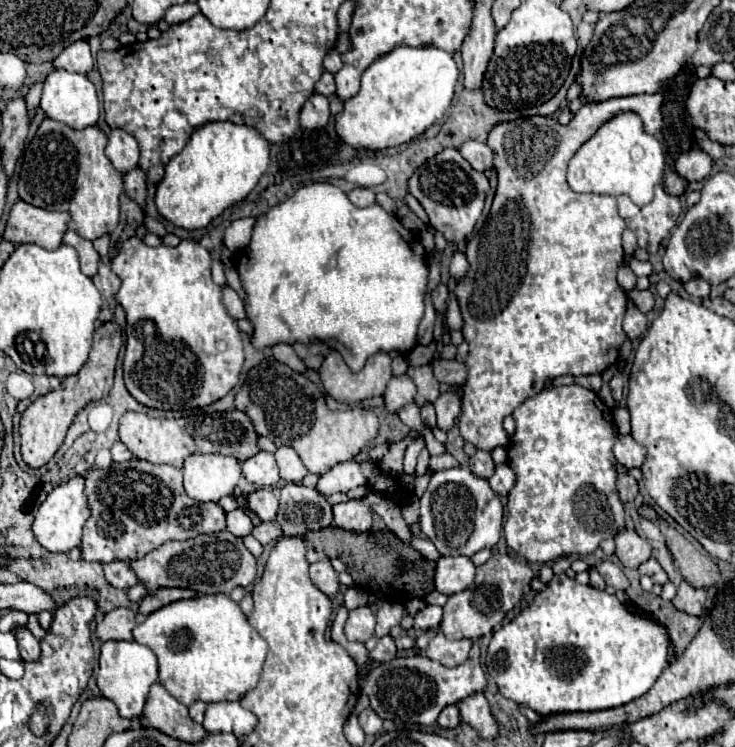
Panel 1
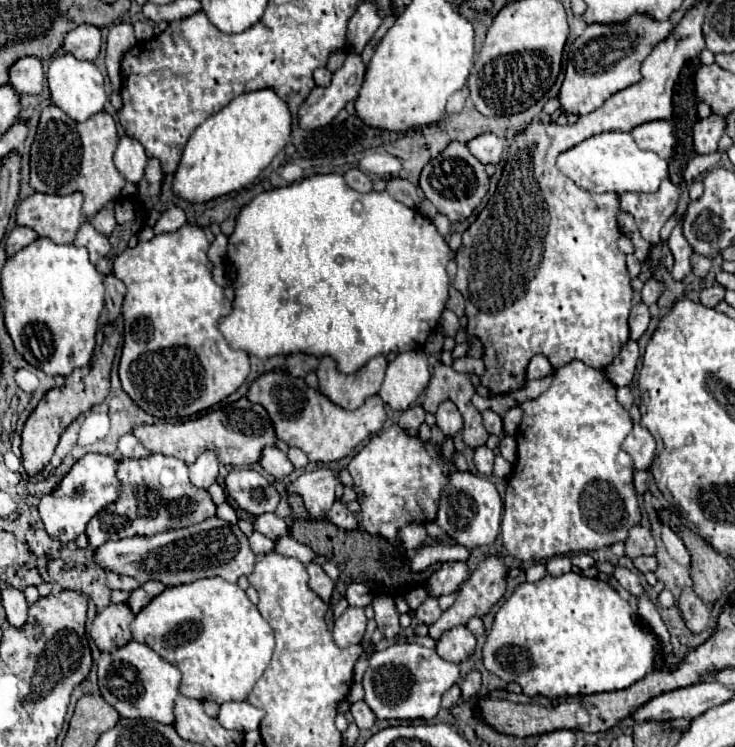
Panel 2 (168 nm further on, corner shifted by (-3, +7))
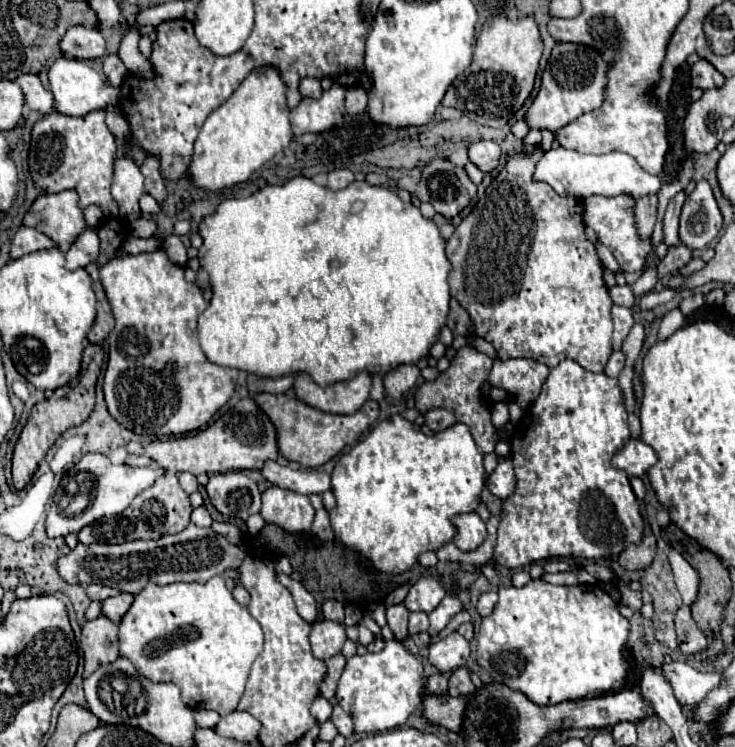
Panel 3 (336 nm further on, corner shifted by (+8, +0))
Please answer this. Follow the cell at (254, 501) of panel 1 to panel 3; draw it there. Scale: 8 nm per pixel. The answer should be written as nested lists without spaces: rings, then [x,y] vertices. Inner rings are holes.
[[[242,472],[212,474],[206,492],[220,514],[236,520],[246,520],[248,516],[258,514],[262,506],[256,482]]]

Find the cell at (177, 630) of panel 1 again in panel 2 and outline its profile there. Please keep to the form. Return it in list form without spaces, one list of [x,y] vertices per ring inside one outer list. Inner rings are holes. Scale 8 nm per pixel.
[[[205,577],[193,583],[167,587],[147,607],[143,607],[143,611],[135,615],[131,623],[131,633],[135,641],[149,645],[157,655],[161,655],[165,661],[181,671],[181,695],[215,703],[245,701],[257,679],[267,669],[275,647],[273,629],[261,617],[257,605],[247,599],[245,591],[237,583],[227,583],[219,577]]]

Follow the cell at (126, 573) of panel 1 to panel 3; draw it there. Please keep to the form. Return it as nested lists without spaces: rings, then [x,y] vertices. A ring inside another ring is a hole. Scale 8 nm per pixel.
[[[88,584],[88,586],[86,586],[86,594],[88,594],[92,600],[104,602],[106,598],[116,596],[116,594],[120,594],[120,592],[118,592],[118,590],[112,590],[112,588],[108,588],[108,586],[102,586],[102,584]]]

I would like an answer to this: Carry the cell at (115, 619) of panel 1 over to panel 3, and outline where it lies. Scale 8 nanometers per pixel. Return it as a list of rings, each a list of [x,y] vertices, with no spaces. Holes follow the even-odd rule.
[[[98,616],[82,626],[82,648],[84,648],[84,676],[90,676],[100,666],[114,662],[120,656],[118,650],[118,626]]]

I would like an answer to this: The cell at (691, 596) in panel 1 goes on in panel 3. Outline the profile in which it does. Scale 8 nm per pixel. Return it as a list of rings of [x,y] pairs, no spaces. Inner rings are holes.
[[[680,606],[680,610],[676,612],[676,618],[674,618],[674,626],[676,626],[676,636],[678,636],[680,650],[684,654],[694,654],[694,652],[706,650],[706,644],[708,644],[706,636],[696,626],[696,622],[692,620],[688,606]]]

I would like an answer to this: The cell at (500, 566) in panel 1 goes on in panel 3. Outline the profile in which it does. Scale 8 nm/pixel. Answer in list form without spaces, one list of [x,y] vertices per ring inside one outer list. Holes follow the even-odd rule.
[[[446,596],[430,614],[428,614],[428,618],[430,618],[430,628],[428,628],[428,634],[430,636],[436,636],[440,630],[444,630],[446,628],[446,624],[458,614],[458,612],[462,612],[464,610],[464,606],[462,606],[462,602],[456,598],[456,596]]]

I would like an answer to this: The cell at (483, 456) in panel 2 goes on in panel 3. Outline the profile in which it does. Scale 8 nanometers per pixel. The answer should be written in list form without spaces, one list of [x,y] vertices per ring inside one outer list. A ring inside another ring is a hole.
[[[396,414],[382,420],[364,440],[360,440],[336,462],[332,472],[336,508],[330,512],[330,522],[336,538],[344,546],[364,554],[376,566],[376,570],[400,574],[416,564],[418,554],[426,550],[438,550],[456,536],[456,528],[450,524],[450,518],[462,512],[474,512],[482,488],[482,454],[476,450],[468,426],[454,424],[434,436],[426,436],[416,432],[406,418]]]

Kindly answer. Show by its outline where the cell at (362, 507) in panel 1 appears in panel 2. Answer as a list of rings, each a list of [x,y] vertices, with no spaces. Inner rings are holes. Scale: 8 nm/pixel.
[[[337,501],[337,503],[331,507],[331,511],[327,513],[327,519],[329,519],[333,525],[341,527],[341,529],[357,529],[357,519],[355,519],[355,515],[353,515],[341,501]]]

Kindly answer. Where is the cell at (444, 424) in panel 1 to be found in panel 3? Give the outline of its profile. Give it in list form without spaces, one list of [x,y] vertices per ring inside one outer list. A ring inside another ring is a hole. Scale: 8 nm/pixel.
[[[434,408],[434,410],[428,410],[424,414],[424,424],[430,430],[440,432],[440,430],[446,430],[448,426],[454,426],[456,424],[456,418],[446,408]]]

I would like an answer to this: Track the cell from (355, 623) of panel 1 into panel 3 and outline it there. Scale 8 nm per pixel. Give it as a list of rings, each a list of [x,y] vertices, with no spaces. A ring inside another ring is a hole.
[[[322,620],[322,622],[314,622],[312,626],[312,634],[310,634],[312,654],[320,660],[328,660],[340,654],[346,640],[348,640],[346,626],[342,622]]]

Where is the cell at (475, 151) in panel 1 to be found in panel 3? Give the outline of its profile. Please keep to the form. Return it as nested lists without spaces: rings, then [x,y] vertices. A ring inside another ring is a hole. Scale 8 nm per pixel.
[[[486,140],[474,142],[468,148],[468,158],[482,172],[492,172],[500,160],[500,146],[496,142],[486,142]]]

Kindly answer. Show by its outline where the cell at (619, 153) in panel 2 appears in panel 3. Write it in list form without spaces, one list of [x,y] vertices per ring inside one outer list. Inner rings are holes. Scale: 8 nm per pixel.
[[[566,148],[548,150],[536,166],[534,180],[550,184],[560,196],[572,196],[576,200],[584,200],[588,196],[620,196],[628,194],[632,198],[640,198],[646,194],[656,194],[660,190],[660,178],[648,174],[640,164],[624,154],[624,152],[608,152],[608,154],[582,154]]]

